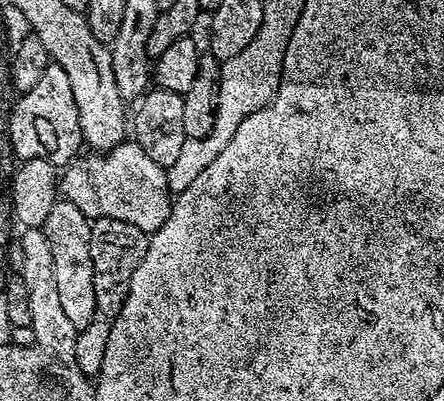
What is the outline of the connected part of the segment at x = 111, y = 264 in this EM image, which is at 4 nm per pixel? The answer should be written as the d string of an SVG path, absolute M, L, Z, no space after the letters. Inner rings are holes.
M97 219L91 223L89 257L93 257L95 309L107 321L114 320L115 315L121 313L123 296L137 265L141 265L141 257L145 257L148 238L148 232L137 229L137 225L125 225L116 219Z

